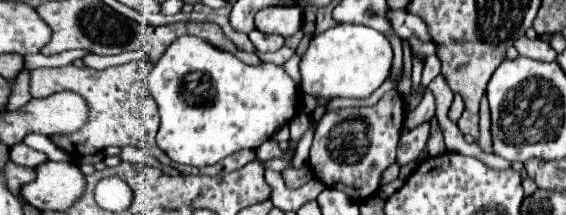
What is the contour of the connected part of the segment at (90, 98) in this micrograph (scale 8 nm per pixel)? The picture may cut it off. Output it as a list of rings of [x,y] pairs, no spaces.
[[[130,61],[126,65],[108,67],[104,71],[96,71],[90,67],[78,69],[74,65],[34,69],[32,77],[30,77],[32,97],[44,97],[44,95],[48,97],[52,93],[72,89],[72,91],[80,93],[90,105],[88,123],[72,135],[50,137],[52,143],[66,153],[78,153],[78,155],[70,155],[70,157],[94,155],[110,145],[116,145],[116,147],[134,145],[134,147],[140,147],[142,151],[154,155],[156,159],[160,159],[164,165],[172,165],[168,155],[164,155],[164,151],[160,151],[154,141],[160,117],[158,117],[156,101],[152,99],[148,87],[146,87],[146,79],[148,79],[150,69],[152,69],[152,63],[148,63],[148,61]]]

